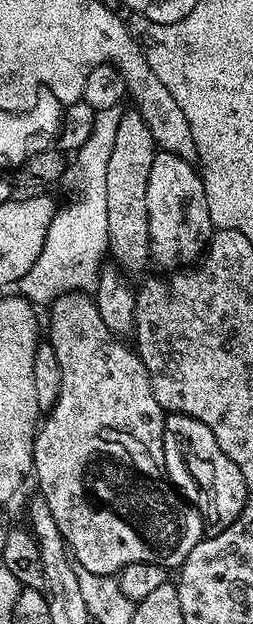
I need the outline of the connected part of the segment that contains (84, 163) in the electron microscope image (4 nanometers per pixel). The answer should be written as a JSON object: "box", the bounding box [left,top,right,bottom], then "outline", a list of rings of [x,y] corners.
{"box":[16,107,123,306],"outline":[[[121,107],[100,110],[94,113],[92,135],[88,142],[80,146],[72,156],[72,176],[74,172],[74,184],[78,187],[78,193],[74,196],[71,204],[66,204],[55,211],[52,222],[48,224],[48,234],[44,238],[44,246],[40,250],[40,258],[24,274],[24,278],[18,281],[16,288],[21,295],[25,296],[35,306],[49,305],[57,296],[65,292],[89,293],[98,283],[98,273],[104,267],[104,261],[108,256],[108,193],[106,178],[108,178],[108,157],[112,155],[112,145],[116,142],[116,126],[120,126],[120,118],[123,109]]]}

